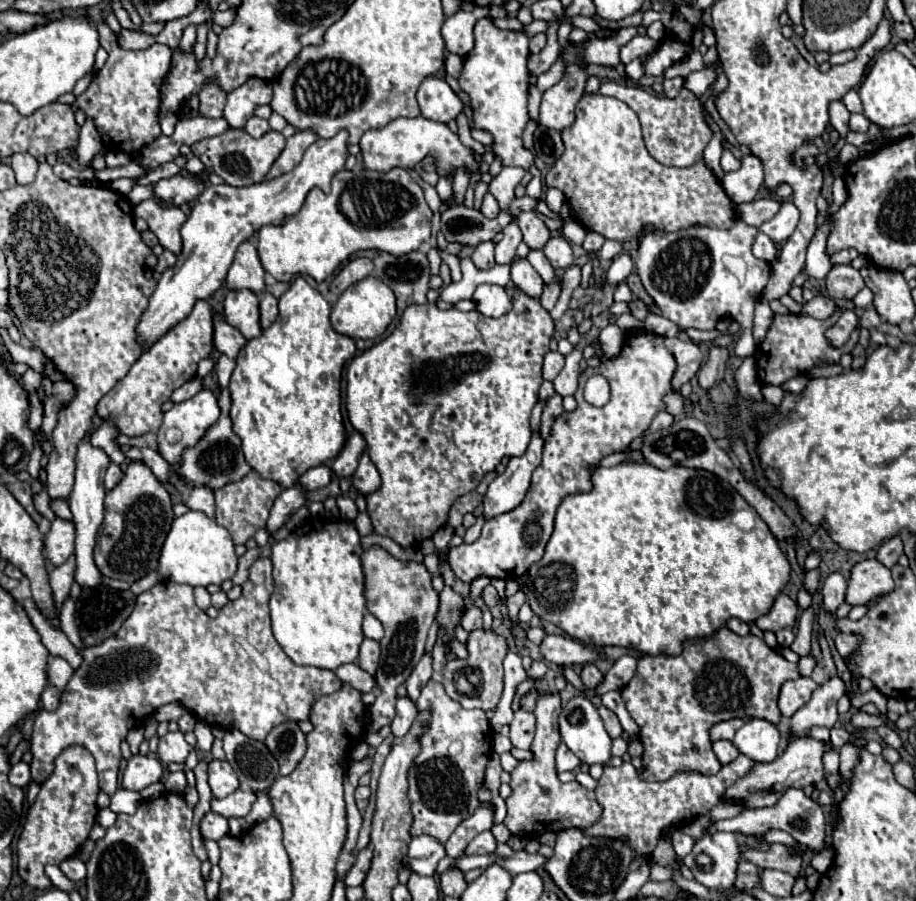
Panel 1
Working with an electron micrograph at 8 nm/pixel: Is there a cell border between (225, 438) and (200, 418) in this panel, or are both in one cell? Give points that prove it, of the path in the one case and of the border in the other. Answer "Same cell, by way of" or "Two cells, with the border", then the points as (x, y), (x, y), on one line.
Two cells, with the border (176, 464), (180, 462), (183, 450), (187, 446), (194, 446), (195, 442), (202, 438), (206, 429), (220, 418), (221, 409), (218, 405), (218, 397)

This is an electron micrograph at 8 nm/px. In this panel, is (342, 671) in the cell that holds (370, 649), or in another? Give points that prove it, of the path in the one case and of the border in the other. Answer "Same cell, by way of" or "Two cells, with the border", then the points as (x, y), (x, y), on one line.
Two cells, with the border (358, 662), (358, 665), (361, 665), (362, 669), (365, 669), (368, 673), (370, 673), (370, 675), (375, 676)

